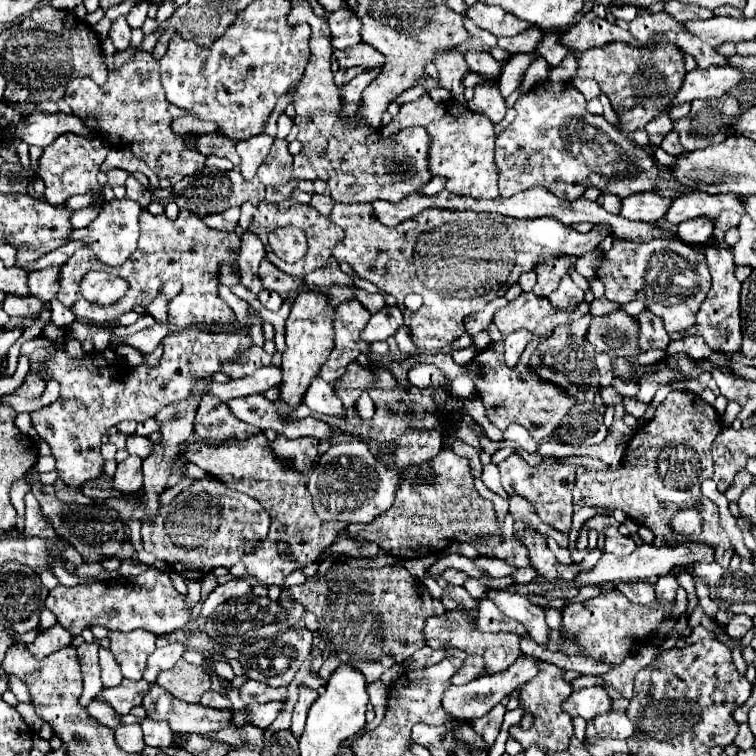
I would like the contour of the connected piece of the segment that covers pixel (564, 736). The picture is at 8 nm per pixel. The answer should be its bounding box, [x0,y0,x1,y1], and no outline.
[510,662,574,752]

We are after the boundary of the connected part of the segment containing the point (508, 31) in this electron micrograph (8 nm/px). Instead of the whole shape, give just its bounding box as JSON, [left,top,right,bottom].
[466,2,532,38]

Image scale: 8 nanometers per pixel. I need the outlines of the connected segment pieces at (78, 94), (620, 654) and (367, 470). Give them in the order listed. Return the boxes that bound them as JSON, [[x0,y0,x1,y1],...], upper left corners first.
[[64,52,206,188],[562,590,674,666],[308,442,402,524]]

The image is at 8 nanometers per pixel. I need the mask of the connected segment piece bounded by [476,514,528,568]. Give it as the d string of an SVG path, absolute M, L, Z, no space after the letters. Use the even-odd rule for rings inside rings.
M506 514L506 518L502 520L502 542L492 550L488 546L478 544L476 550L480 556L488 556L488 558L498 558L508 562L514 568L526 568L528 566L528 550L516 542L514 538L514 518L510 514Z

